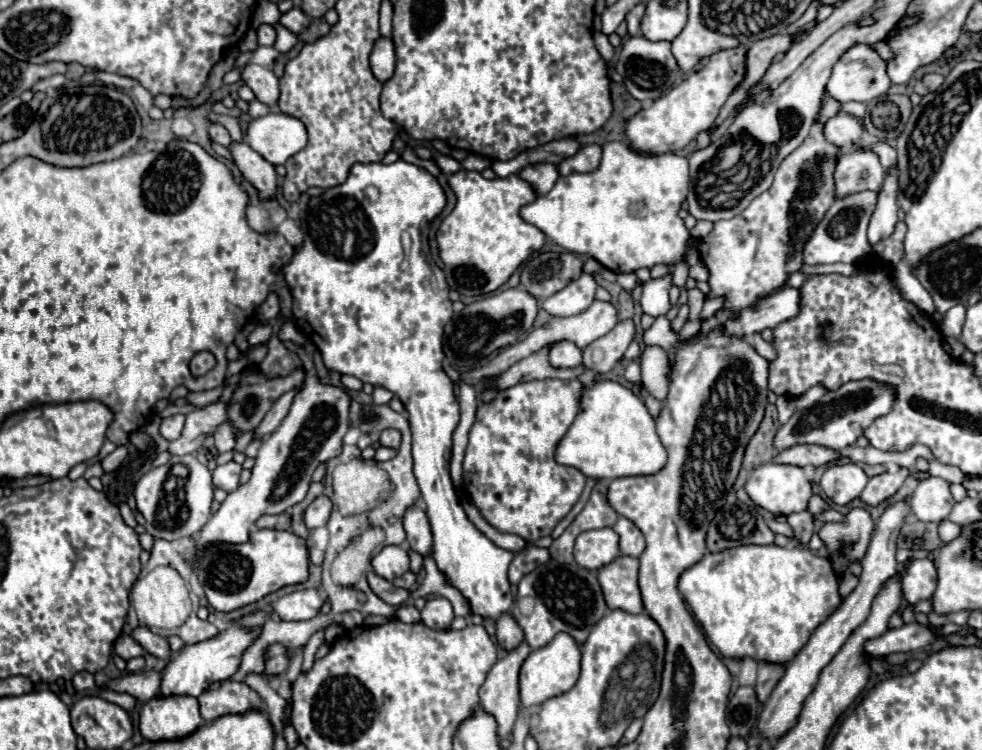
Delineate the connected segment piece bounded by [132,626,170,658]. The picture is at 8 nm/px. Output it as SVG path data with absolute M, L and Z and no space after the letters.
M138 626L132 630L132 638L150 654L158 656L158 658L168 658L170 656L170 648L168 648L168 640L150 632L144 626Z

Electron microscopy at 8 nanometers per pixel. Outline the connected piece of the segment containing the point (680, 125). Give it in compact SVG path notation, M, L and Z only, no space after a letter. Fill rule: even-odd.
M738 46L710 56L708 64L702 70L690 74L668 94L654 100L650 108L642 108L638 114L634 114L624 126L624 134L630 142L630 148L640 154L654 154L654 156L666 152L678 152L688 142L692 142L702 130L708 130L714 124L730 92L744 78L746 50L748 50L746 46Z

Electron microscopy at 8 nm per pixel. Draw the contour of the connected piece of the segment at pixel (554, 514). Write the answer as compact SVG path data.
M546 378L520 382L504 392L498 392L494 400L478 406L462 464L462 488L486 518L486 522L496 530L518 534L526 542L536 542L542 536L550 536L554 526L578 502L586 484L586 476L572 466L560 466L554 460L554 448L576 418L582 388L584 386L580 380Z

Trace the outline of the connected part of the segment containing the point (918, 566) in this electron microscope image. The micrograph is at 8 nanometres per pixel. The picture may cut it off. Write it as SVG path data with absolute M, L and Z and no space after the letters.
M924 558L924 560L912 560L908 564L906 576L902 580L902 590L904 590L904 598L908 604L918 604L920 600L928 600L932 598L934 590L936 590L936 568L932 564L932 560Z

